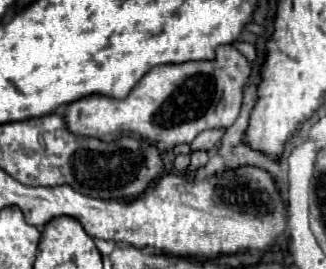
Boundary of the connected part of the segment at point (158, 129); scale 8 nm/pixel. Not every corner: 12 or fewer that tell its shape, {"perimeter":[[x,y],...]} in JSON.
{"perimeter":[[235,47],[153,67],[127,99],[67,105],[69,131],[167,151],[231,127],[251,69]]}

